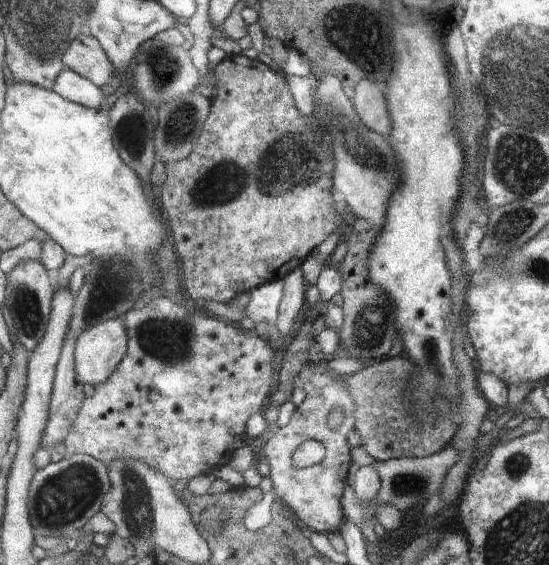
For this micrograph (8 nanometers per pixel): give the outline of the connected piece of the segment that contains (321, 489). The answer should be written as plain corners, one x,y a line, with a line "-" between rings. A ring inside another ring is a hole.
307,363
300,371
298,384
305,390
306,398
303,403
296,406
291,419
285,427
279,428
277,435
266,442
263,447
263,453
266,455
265,462
268,463
270,473
267,476
272,483
272,491
277,499
280,499
285,505
292,510
296,520
307,525
313,532
329,533
338,532
343,515
343,506
341,505
341,493
344,493
345,481
347,481
347,469
349,463
352,462
352,457
349,457
349,445
347,445
347,433
353,429
353,411
355,411
355,401
348,394
344,384
340,380
341,377
334,375
332,372
317,372
314,369
313,363
-
343,408
345,411
345,419
343,424
338,425
334,429
329,427
329,415
333,409
-
307,440
317,440
323,444
325,448
324,458
308,468
296,468
292,464
293,452

